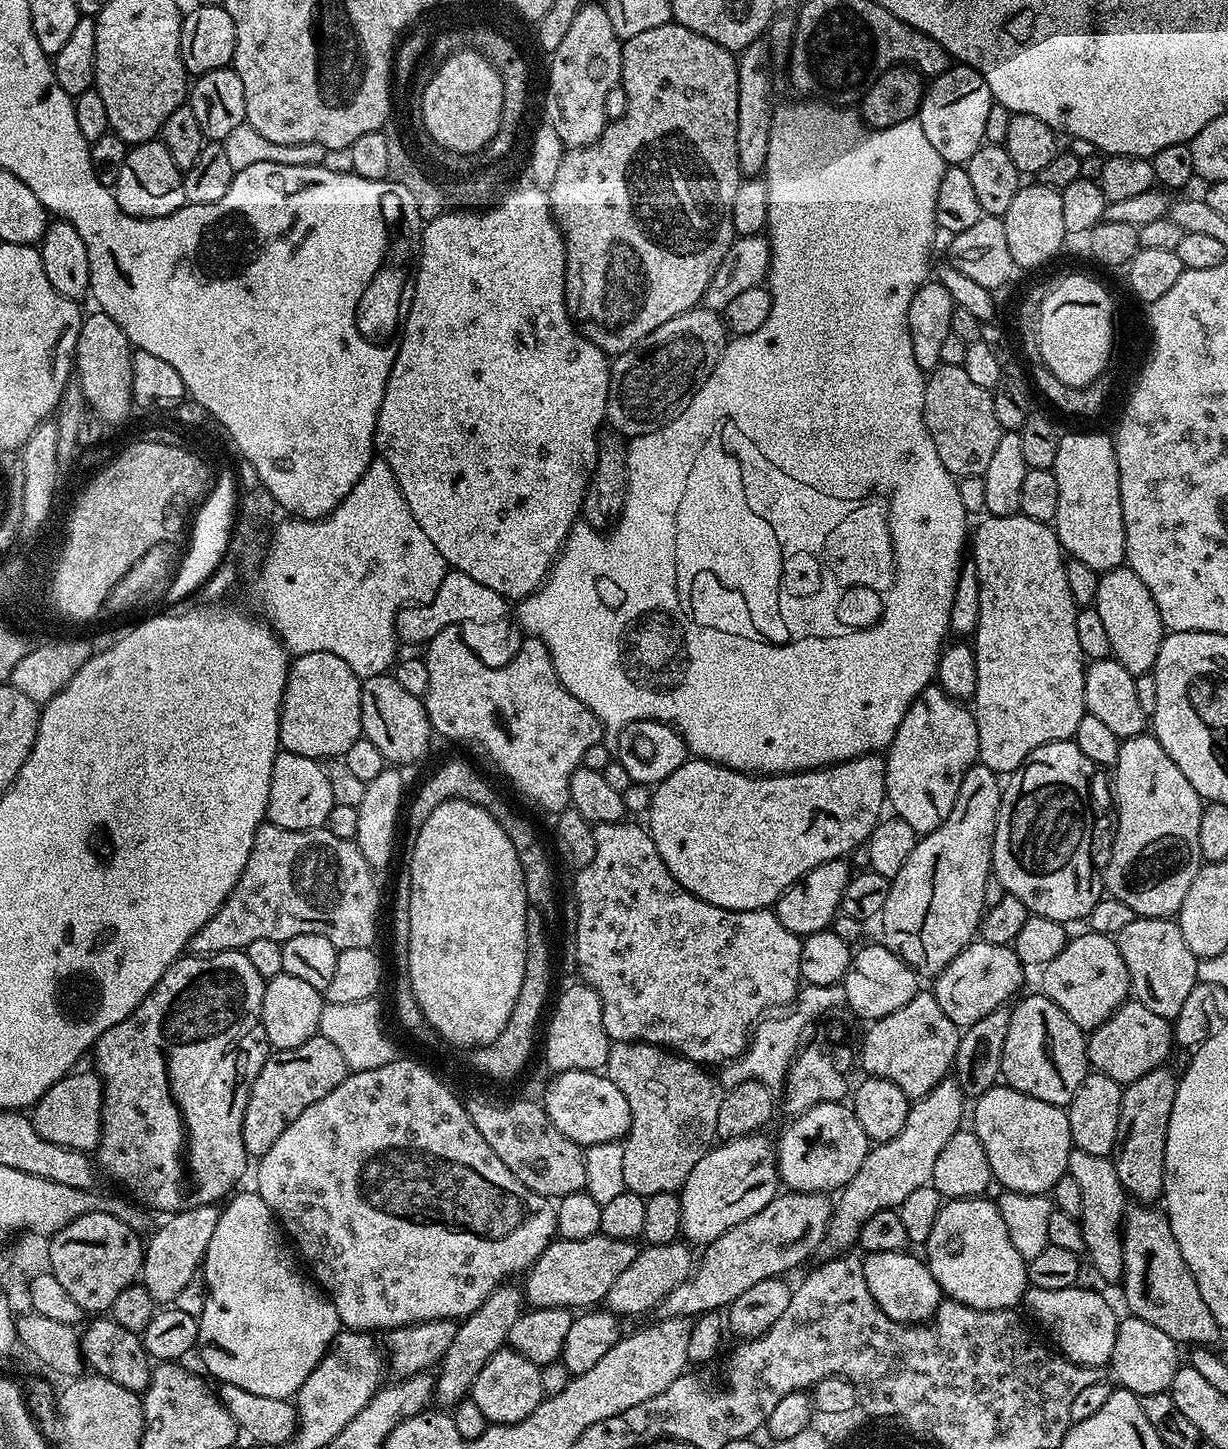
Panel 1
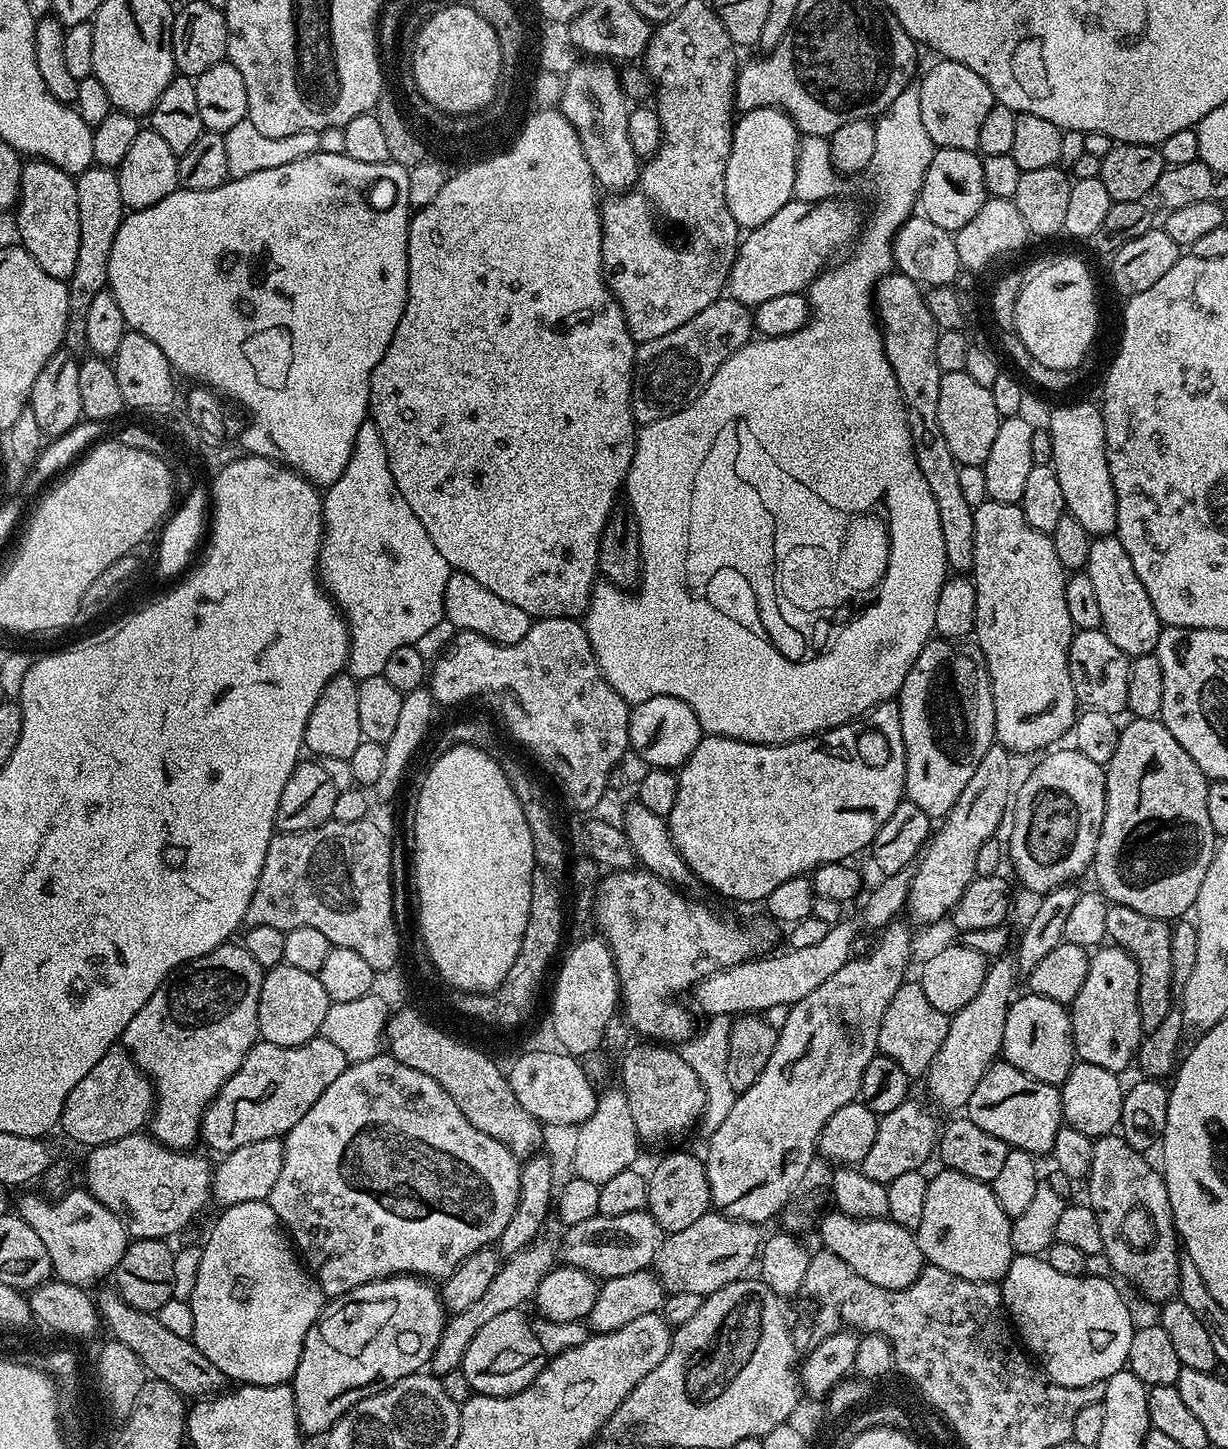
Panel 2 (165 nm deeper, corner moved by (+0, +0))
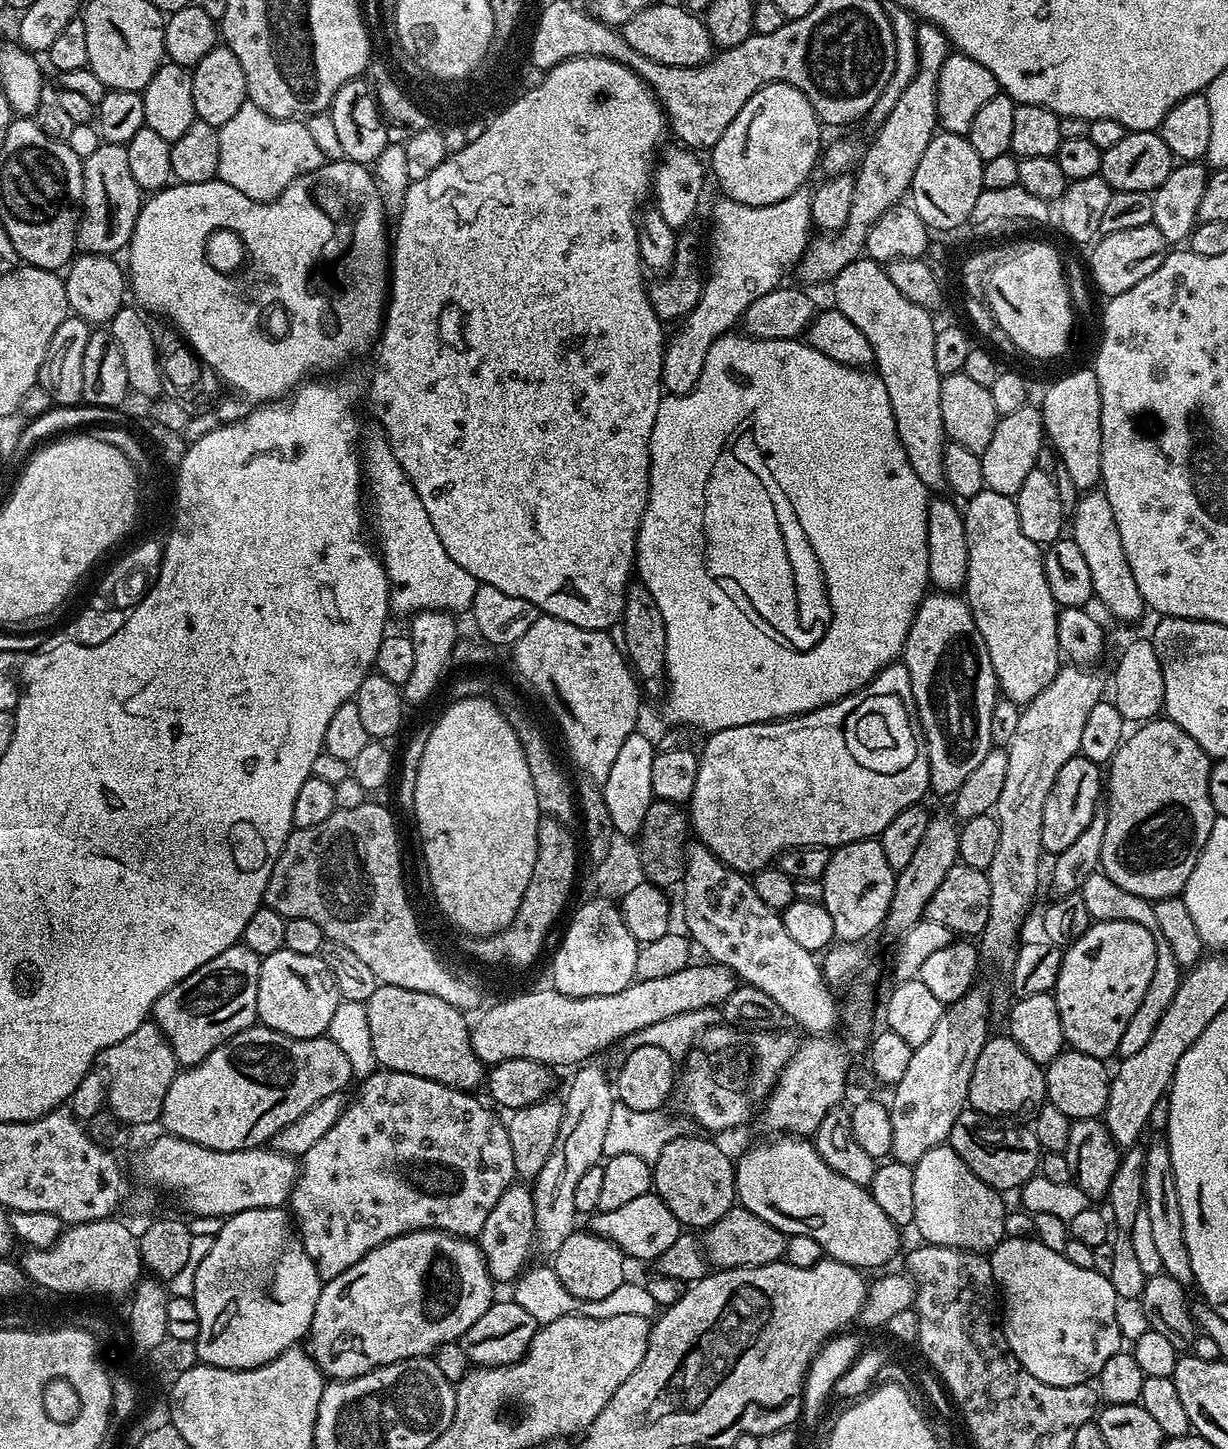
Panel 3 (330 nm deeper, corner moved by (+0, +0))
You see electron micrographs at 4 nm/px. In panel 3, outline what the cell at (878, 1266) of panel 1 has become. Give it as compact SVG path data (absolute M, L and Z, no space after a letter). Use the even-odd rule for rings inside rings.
M780 1134L775 1138L768 1138L772 1140L764 1140L761 1144L756 1144L753 1148L748 1148L744 1153L741 1154L740 1160L735 1161L734 1167L736 1169L736 1199L738 1201L739 1207L745 1208L746 1210L750 1210L750 1214L758 1214L758 1218L762 1218L762 1222L770 1222L770 1226L774 1226L779 1232L783 1232L785 1236L790 1237L794 1235L806 1235L809 1238L814 1238L815 1242L818 1242L818 1246L822 1246L822 1250L824 1251L824 1256L831 1258L833 1260L837 1260L838 1262L842 1262L843 1264L854 1265L856 1268L861 1270L869 1270L868 1268L880 1268L883 1264L888 1264L892 1259L896 1256L896 1251L900 1248L900 1232L901 1229L894 1222L890 1222L890 1218L886 1218L886 1214L878 1207L878 1202L874 1202L874 1198L872 1197L871 1191L865 1185L859 1184L858 1182L850 1182L850 1178L842 1178L842 1174L834 1174L834 1170L830 1170L830 1166L826 1166L826 1162L822 1162L822 1158L818 1154L818 1150L816 1149L815 1143L811 1139L801 1138L799 1136L794 1136L791 1134Z

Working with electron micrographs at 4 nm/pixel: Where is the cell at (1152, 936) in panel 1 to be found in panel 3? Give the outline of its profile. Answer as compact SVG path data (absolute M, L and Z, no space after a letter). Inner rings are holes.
M1097 870L1082 882L1078 895L1082 902L1086 902L1086 910L1090 910L1093 921L1098 920L1121 920L1122 922L1138 922L1138 926L1146 926L1150 934L1154 934L1154 946L1156 947L1156 957L1154 958L1154 978L1150 978L1150 987L1146 990L1146 995L1142 997L1142 1002L1138 1010L1134 1010L1134 1015L1130 1017L1130 1023L1126 1026L1126 1031L1122 1033L1122 1042L1118 1042L1116 1056L1123 1058L1130 1054L1138 1054L1146 1042L1150 1042L1154 1034L1154 1026L1166 1014L1166 1006L1174 998L1174 994L1180 985L1182 969L1180 963L1174 958L1174 950L1170 950L1170 945L1166 943L1162 930L1158 930L1158 918L1154 918L1152 909L1153 901L1142 898L1138 894L1130 894L1130 890L1122 890L1118 882L1110 882L1110 878L1103 870Z

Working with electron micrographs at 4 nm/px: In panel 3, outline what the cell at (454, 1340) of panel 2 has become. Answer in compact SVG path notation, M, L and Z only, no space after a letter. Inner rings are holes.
M585 1062L571 1073L573 1076L568 1084L568 1093L562 1096L564 1113L562 1126L558 1130L558 1142L554 1142L554 1150L550 1150L546 1166L542 1166L531 1185L536 1223L534 1244L539 1251L541 1248L548 1254L556 1253L558 1246L562 1246L562 1242L566 1242L566 1238L577 1231L578 1213L574 1206L574 1190L578 1187L578 1178L582 1178L586 1170L597 1167L604 1156L602 1142L605 1141L609 1125L610 1110L616 1102L614 1084L610 1076L592 1063Z

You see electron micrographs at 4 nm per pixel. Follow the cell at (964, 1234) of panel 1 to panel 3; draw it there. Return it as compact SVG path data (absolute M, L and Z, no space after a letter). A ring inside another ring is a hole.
M947 1143L926 1150L913 1167L914 1218L912 1224L920 1231L920 1240L925 1244L937 1244L947 1248L964 1248L968 1252L987 1253L1005 1239L1005 1197L978 1178L958 1158Z

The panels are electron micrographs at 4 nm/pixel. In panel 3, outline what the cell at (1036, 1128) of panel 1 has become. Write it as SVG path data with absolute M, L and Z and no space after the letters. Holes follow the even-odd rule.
M1001 1034L989 1038L982 1046L982 1054L978 1054L978 1062L974 1062L974 1074L970 1078L968 1104L971 1111L993 1118L1012 1118L1008 1116L1035 1113L1045 1102L1044 1068L1036 1064L1011 1036Z

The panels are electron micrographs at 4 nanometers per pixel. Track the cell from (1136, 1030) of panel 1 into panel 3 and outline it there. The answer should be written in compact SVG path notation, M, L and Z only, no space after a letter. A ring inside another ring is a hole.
M1098 920L1086 930L1086 934L1075 937L1072 943L1063 949L1058 970L1058 982L1054 989L1058 1018L1062 1022L1062 1030L1067 1047L1074 1052L1090 1054L1090 1058L1107 1061L1116 1056L1118 1042L1122 1042L1122 1033L1130 1023L1134 1010L1142 1002L1146 990L1150 987L1150 978L1154 978L1154 934L1146 926L1138 926L1138 922L1122 922L1121 920Z

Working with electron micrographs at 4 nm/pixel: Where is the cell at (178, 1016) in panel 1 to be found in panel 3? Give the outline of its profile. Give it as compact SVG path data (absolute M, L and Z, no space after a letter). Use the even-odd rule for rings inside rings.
M237 942L222 950L218 958L210 958L206 966L198 966L190 978L182 978L158 1002L150 1013L151 1019L162 1030L180 1066L202 1062L210 1050L222 1046L234 1034L257 1023L258 970L261 957Z

